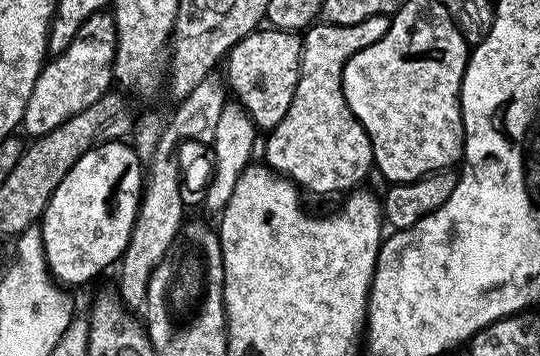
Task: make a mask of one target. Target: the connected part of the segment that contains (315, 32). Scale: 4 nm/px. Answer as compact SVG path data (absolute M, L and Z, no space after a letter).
M376 16L355 22L355 26L335 26L317 22L301 41L301 73L283 122L268 133L264 163L289 177L309 192L348 193L356 189L374 171L371 138L349 108L341 89L343 70L359 50L379 42L387 34L390 17Z

